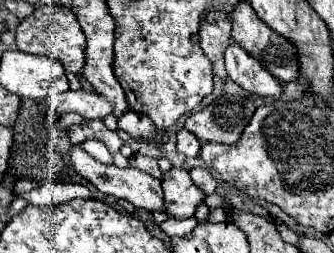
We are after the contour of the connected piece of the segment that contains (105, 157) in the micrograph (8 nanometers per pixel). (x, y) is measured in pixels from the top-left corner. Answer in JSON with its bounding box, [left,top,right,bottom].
[83,141,113,165]

